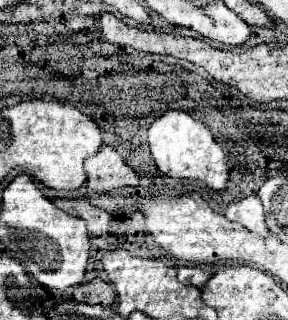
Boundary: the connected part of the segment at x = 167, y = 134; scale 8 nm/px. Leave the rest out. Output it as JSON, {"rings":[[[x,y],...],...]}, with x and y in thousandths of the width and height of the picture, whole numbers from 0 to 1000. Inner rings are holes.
{"rings":[[[583,344],[542,363],[514,400],[514,456],[549,531],[597,556],[667,556],[715,569],[736,594],[778,594],[792,563],[792,513],[764,450],[736,413],[639,344]],[[708,444],[708,450],[701,450]]]}

